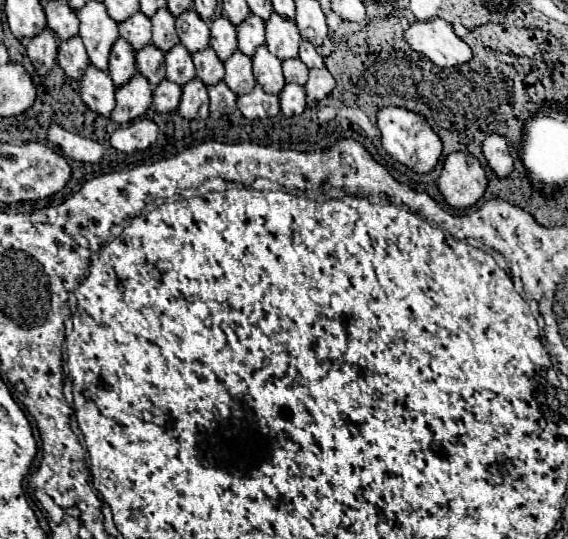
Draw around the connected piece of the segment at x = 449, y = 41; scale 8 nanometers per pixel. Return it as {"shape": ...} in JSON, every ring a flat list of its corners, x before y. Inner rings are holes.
{"shape":[[432,19,414,23,404,33,408,45,436,67,456,67,472,59,470,47,456,37,450,23,444,19]]}

